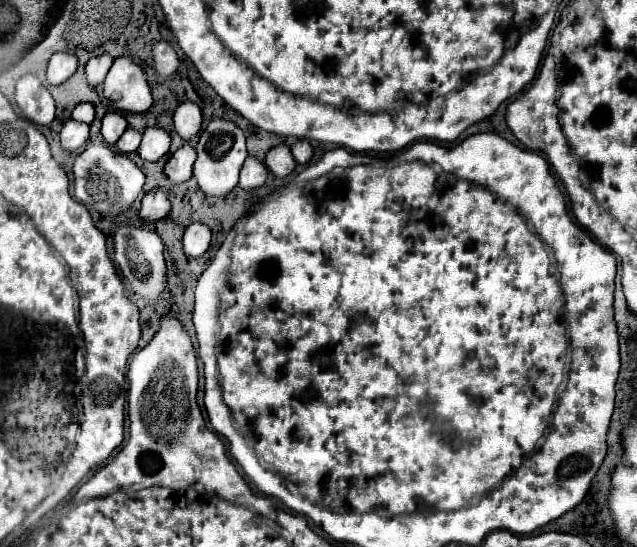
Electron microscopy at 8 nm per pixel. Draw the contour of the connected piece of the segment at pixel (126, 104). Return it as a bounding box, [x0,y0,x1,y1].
[104,56,152,112]

